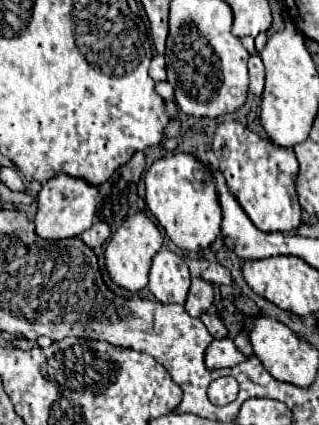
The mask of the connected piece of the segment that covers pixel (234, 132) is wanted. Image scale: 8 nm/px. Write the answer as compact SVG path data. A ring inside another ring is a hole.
M229 121L217 127L213 153L219 159L219 169L225 175L229 193L237 199L241 209L259 231L289 233L299 227L301 207L295 193L295 175L299 171L299 163L293 151L275 147L271 141L261 141L241 123Z

